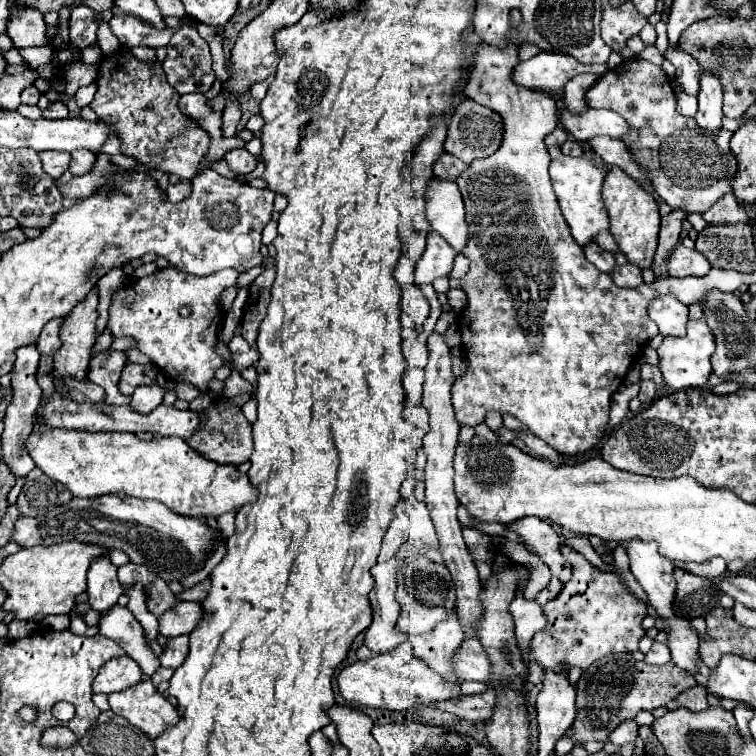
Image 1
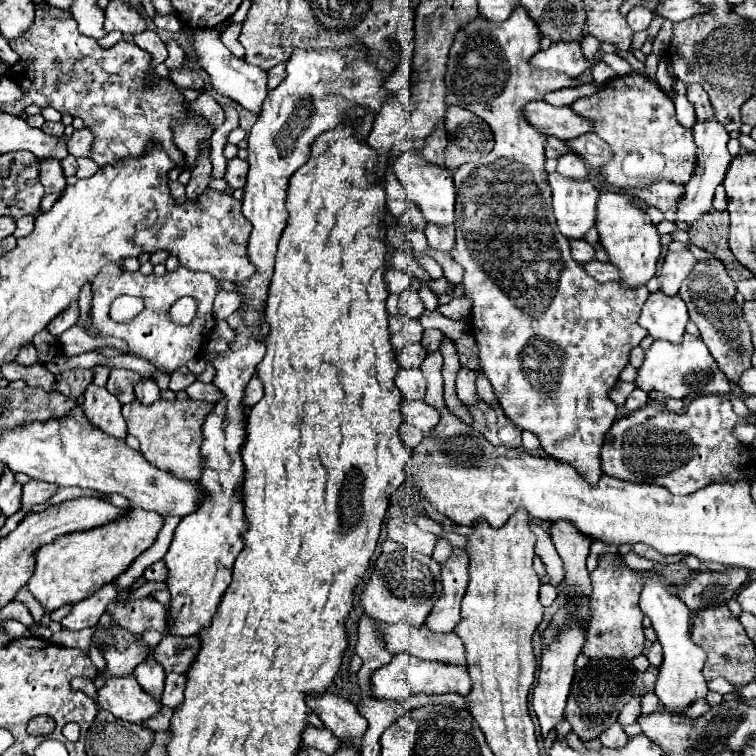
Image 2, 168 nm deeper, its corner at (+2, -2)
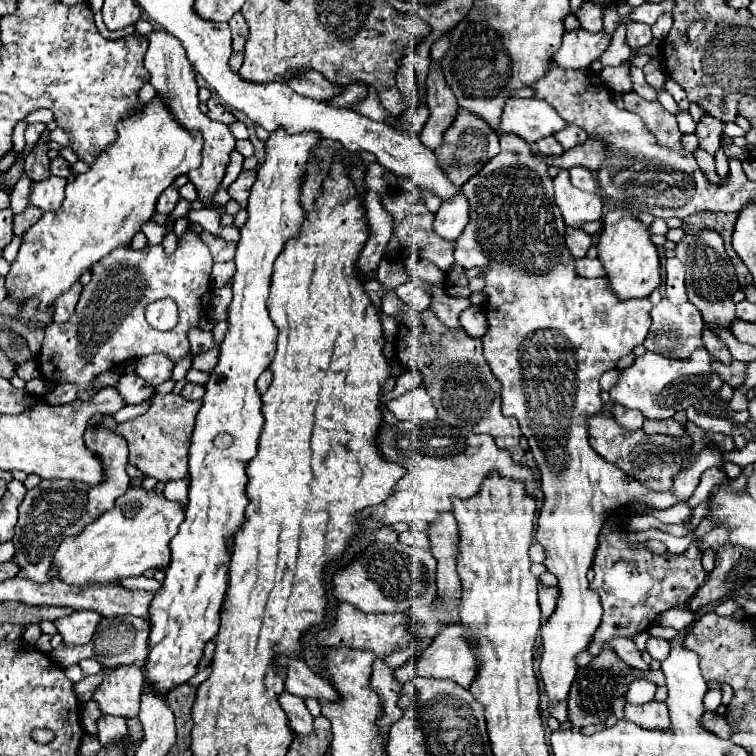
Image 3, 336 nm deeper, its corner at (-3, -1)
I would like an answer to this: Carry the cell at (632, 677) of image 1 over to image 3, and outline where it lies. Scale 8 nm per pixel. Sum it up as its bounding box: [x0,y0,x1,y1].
[569,647,665,727]

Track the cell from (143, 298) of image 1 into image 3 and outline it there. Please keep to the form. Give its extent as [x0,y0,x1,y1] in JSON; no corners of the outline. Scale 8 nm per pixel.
[37,231,211,401]

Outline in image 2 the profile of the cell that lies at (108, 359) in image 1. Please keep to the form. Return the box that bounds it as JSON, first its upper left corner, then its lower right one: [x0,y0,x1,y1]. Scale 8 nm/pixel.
[82,384,126,438]

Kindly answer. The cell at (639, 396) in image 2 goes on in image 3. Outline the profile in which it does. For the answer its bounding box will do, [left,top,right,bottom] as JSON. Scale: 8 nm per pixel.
[611,405,645,431]

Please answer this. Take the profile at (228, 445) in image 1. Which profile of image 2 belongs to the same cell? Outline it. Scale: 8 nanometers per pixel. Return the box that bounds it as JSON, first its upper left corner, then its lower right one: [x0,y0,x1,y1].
[122,400,214,480]

